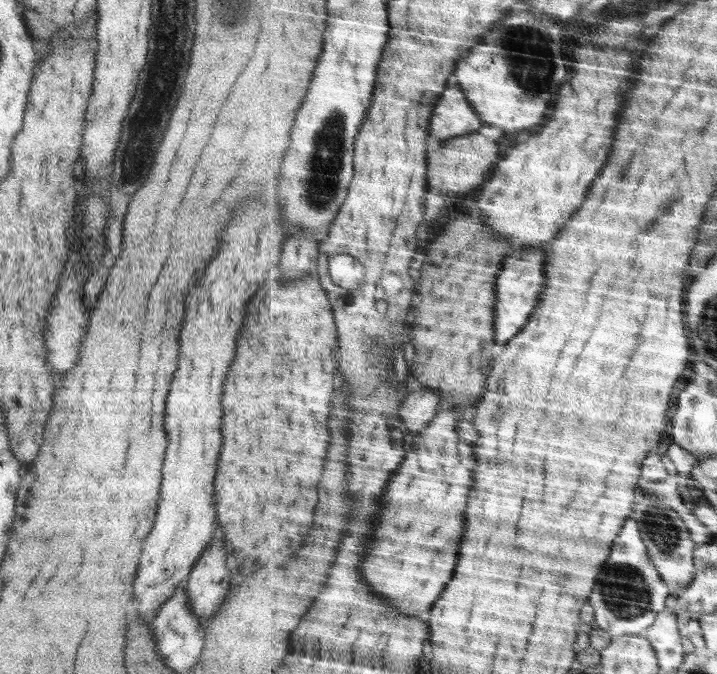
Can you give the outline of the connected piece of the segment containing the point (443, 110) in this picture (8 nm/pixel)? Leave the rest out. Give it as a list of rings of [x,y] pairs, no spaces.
[[[448,86],[444,100],[440,100],[440,108],[436,108],[436,114],[432,115],[432,144],[428,145],[428,149],[436,151],[440,144],[476,133],[484,125],[483,117],[475,111],[464,90],[460,86]]]

